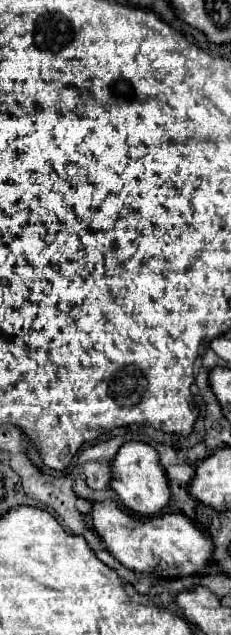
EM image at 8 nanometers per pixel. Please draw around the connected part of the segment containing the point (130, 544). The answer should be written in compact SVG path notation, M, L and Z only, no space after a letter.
M105 500L93 504L93 528L105 540L107 550L129 570L149 572L159 578L179 578L203 574L213 554L213 540L197 528L185 514L165 514L153 518L139 518L117 508L115 502Z

